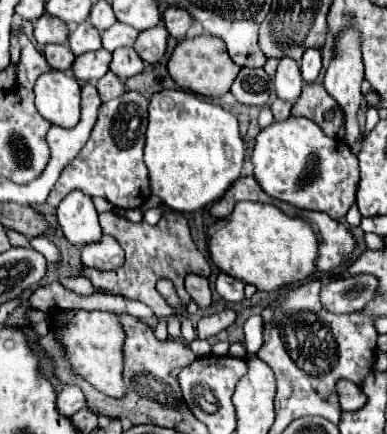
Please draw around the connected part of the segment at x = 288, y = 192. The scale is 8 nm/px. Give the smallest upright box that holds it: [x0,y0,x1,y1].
[251,117,359,221]

